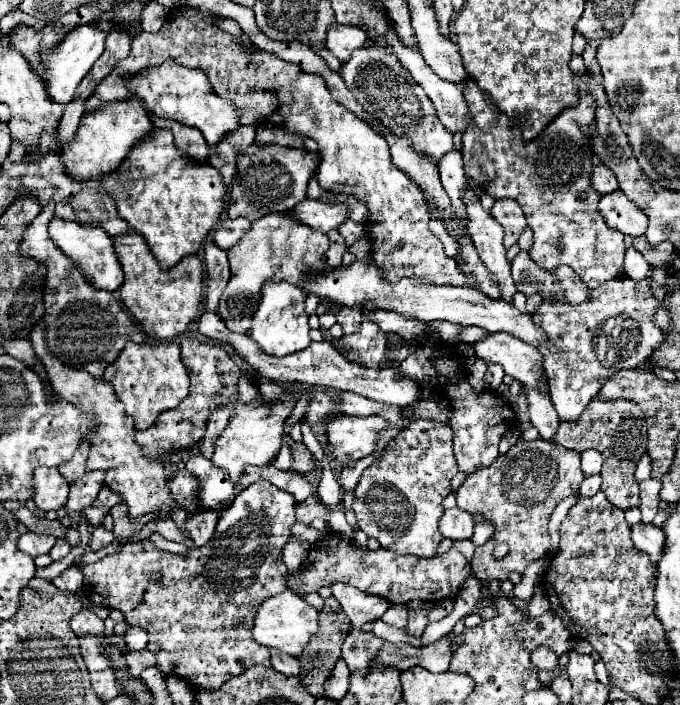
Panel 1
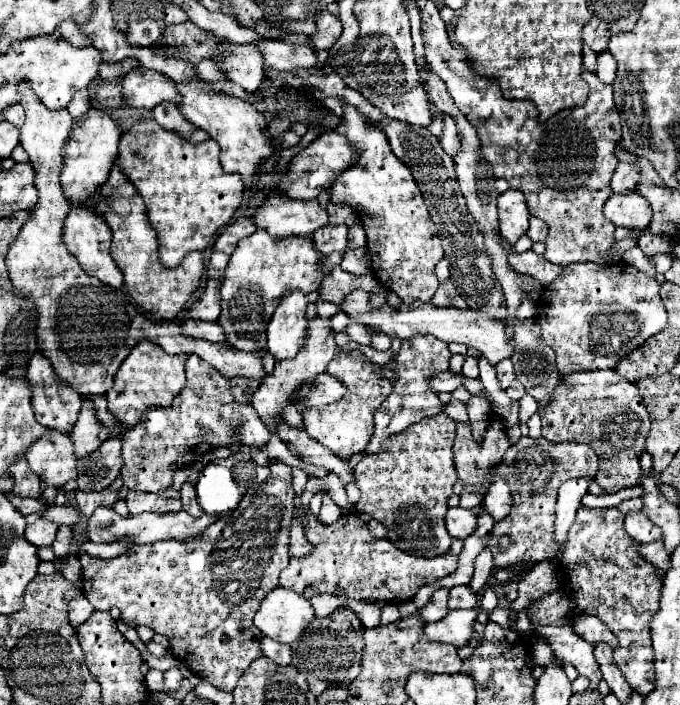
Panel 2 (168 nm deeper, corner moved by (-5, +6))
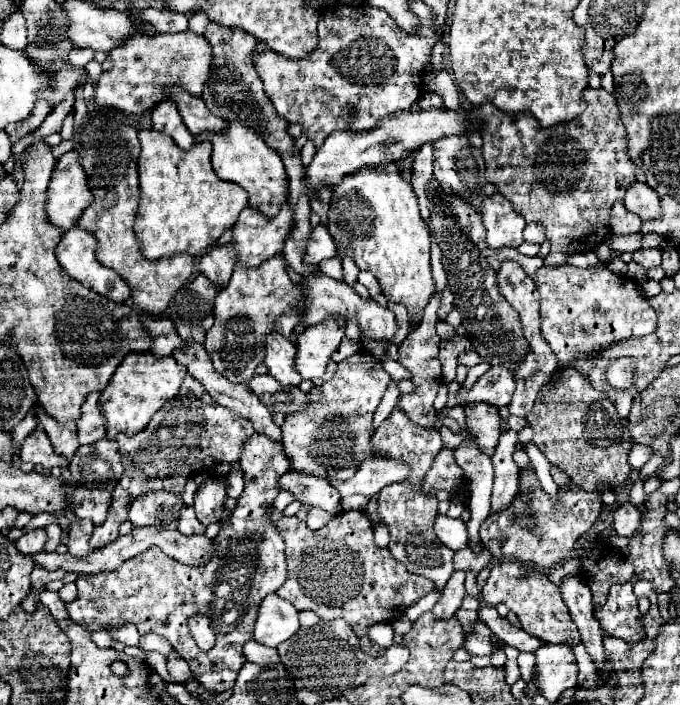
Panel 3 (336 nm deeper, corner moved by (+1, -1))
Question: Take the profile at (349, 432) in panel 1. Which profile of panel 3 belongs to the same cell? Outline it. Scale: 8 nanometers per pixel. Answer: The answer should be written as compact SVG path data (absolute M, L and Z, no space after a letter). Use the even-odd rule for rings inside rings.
M358 351L338 363L332 379L314 387L310 403L286 415L282 425L282 445L294 471L312 473L322 479L350 479L358 465L374 455L370 437L374 433L372 417L388 387L390 375L368 351Z

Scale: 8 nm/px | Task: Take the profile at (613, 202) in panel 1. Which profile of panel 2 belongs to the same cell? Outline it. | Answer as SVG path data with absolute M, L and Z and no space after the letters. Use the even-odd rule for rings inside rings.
M638 192L624 194L624 196L610 196L604 204L604 214L614 226L624 228L648 228L652 212L648 208L648 202Z

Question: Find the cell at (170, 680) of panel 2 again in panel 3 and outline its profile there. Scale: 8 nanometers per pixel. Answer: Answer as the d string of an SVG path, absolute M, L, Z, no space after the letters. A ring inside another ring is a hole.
M174 650L168 655L167 668L171 678L176 683L182 684L193 677L186 661Z

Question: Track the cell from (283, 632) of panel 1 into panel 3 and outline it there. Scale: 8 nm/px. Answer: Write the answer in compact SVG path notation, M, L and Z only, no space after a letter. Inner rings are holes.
M276 593L262 599L258 609L258 619L254 625L254 639L268 647L278 647L282 641L290 639L298 625L298 611Z

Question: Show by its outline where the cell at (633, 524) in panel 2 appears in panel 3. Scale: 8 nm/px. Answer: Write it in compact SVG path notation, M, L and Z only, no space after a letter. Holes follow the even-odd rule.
M622 503L614 511L614 529L620 537L632 537L638 533L638 527L642 523L642 513L632 503Z

